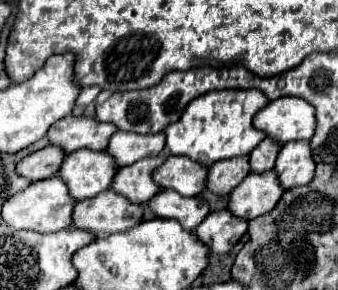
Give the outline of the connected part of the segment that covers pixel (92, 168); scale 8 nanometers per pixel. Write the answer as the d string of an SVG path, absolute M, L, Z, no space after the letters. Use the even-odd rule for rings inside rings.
M76 150L66 154L58 170L58 176L68 186L68 192L74 200L86 200L108 190L114 174L116 166L112 158L104 152L92 150Z

